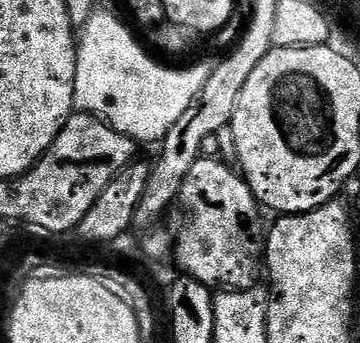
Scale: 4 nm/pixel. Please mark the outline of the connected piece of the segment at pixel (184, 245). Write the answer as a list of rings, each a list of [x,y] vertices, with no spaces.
[[[199,157],[189,169],[187,179],[183,183],[180,194],[180,205],[186,210],[186,224],[179,229],[178,235],[176,231],[176,246],[172,251],[173,262],[178,262],[179,272],[185,273],[189,278],[195,279],[197,283],[202,283],[205,287],[211,289],[225,289],[227,291],[249,291],[251,287],[259,282],[258,274],[263,274],[264,271],[264,252],[266,250],[266,235],[264,234],[264,227],[262,231],[262,214],[263,208],[260,206],[257,199],[250,191],[250,187],[246,184],[245,178],[233,166],[230,168],[229,162],[223,161],[221,158],[215,157],[213,159],[203,159]]]

